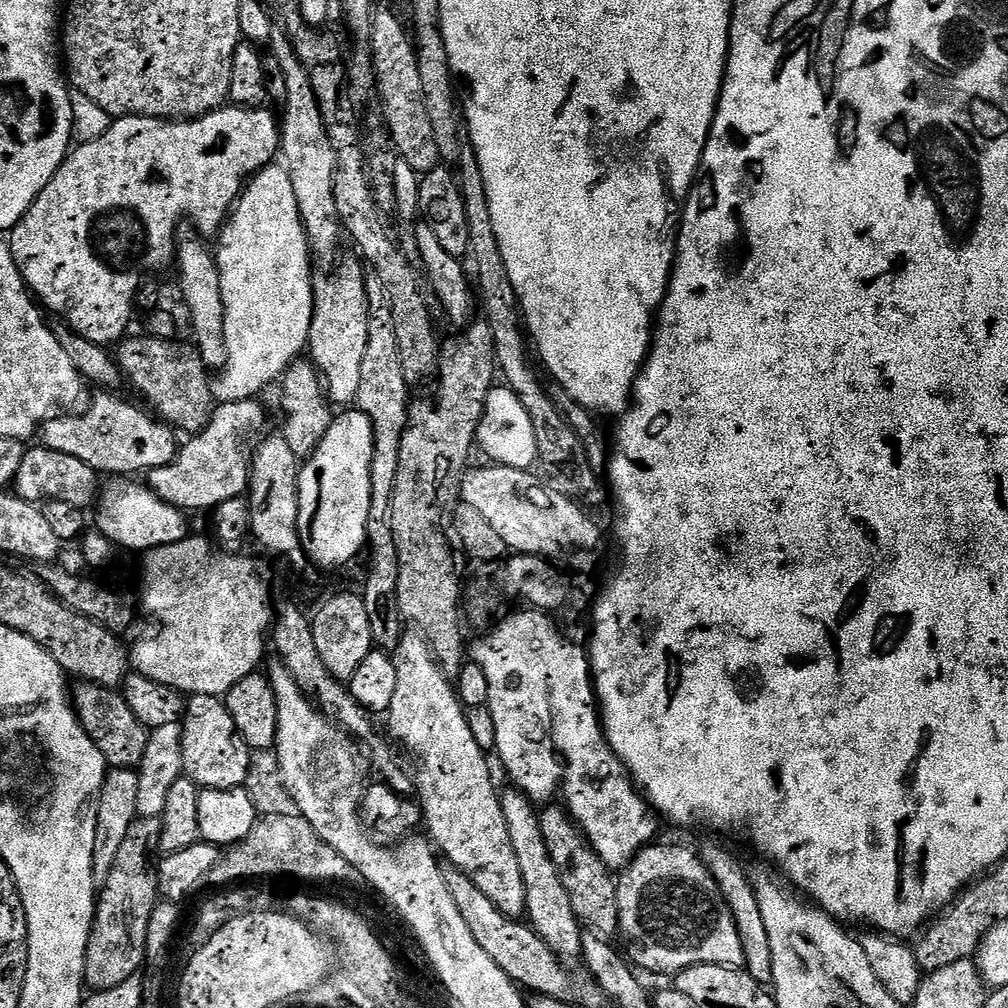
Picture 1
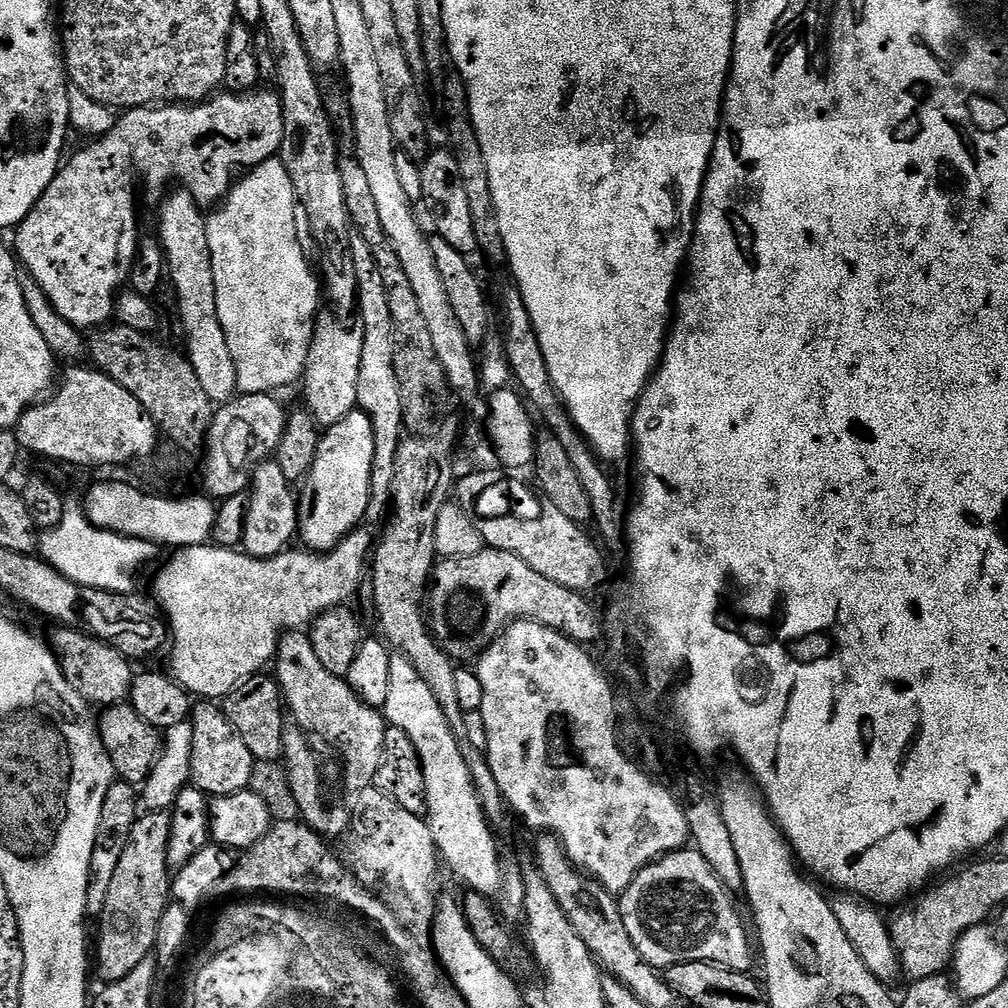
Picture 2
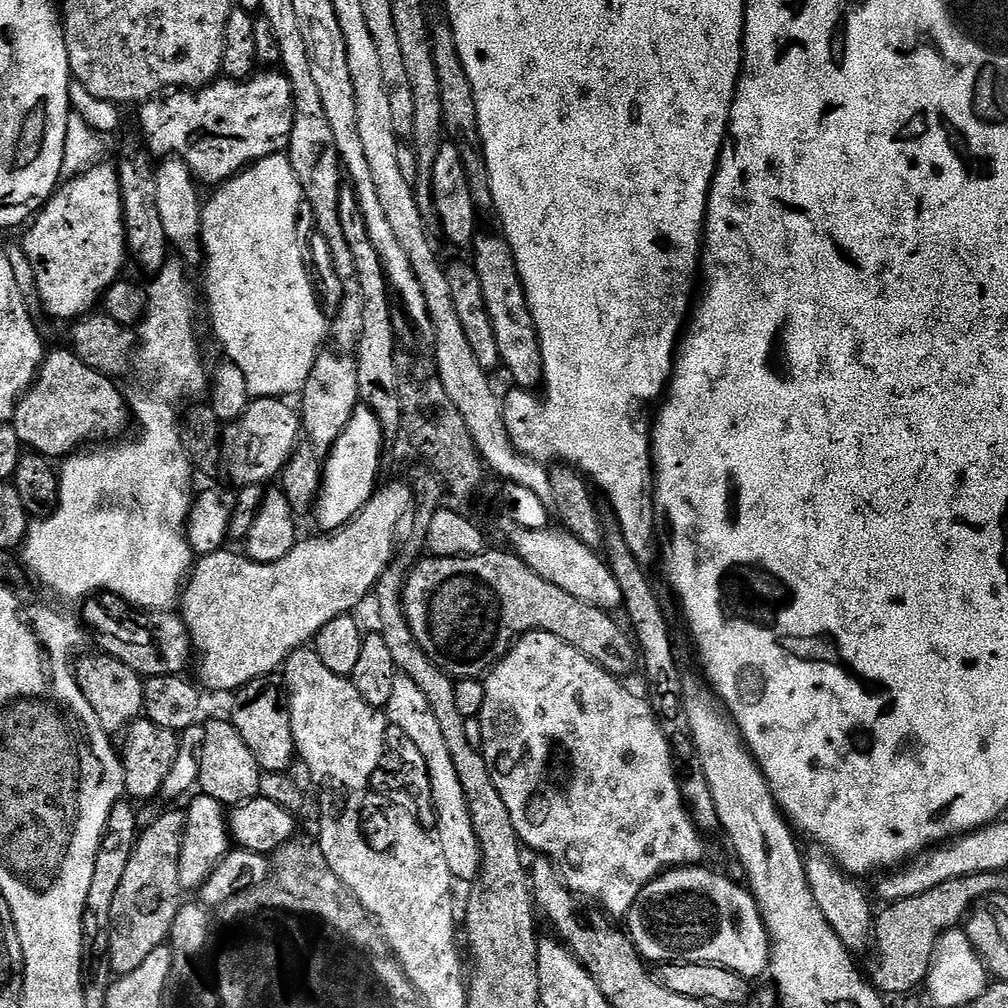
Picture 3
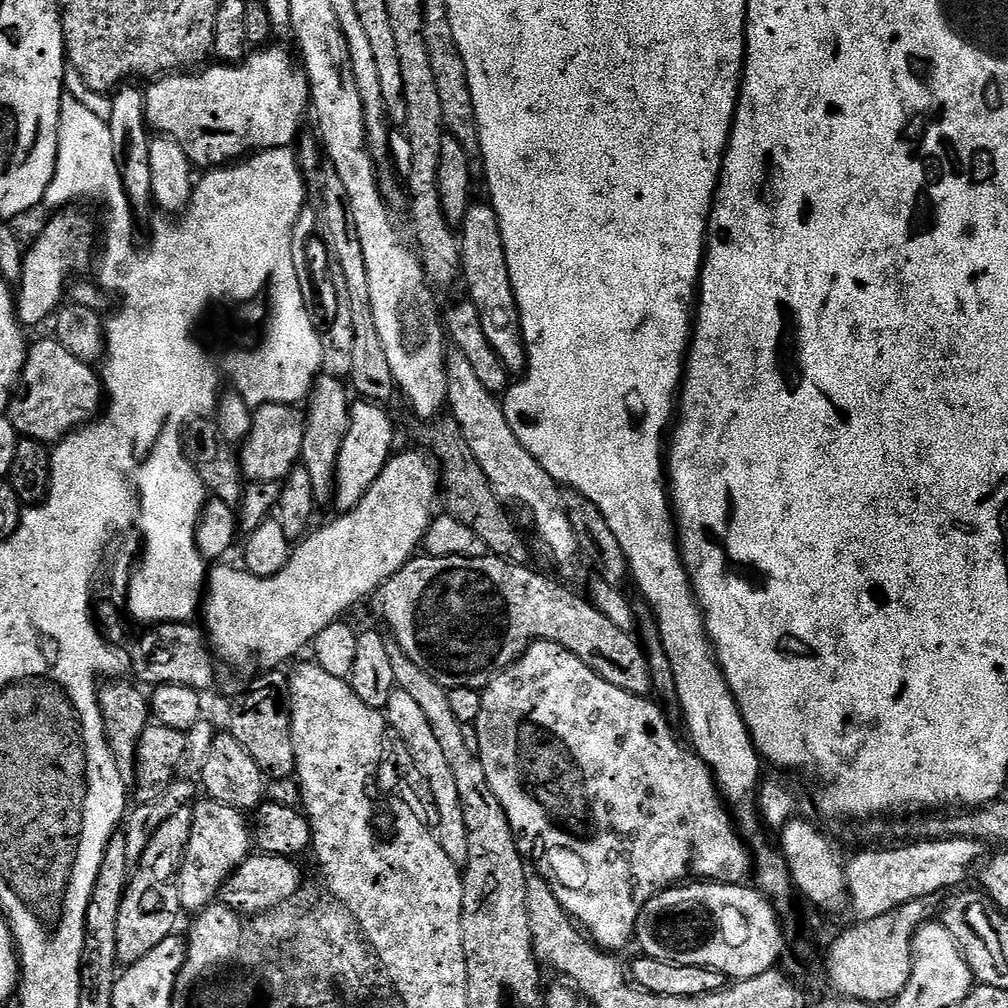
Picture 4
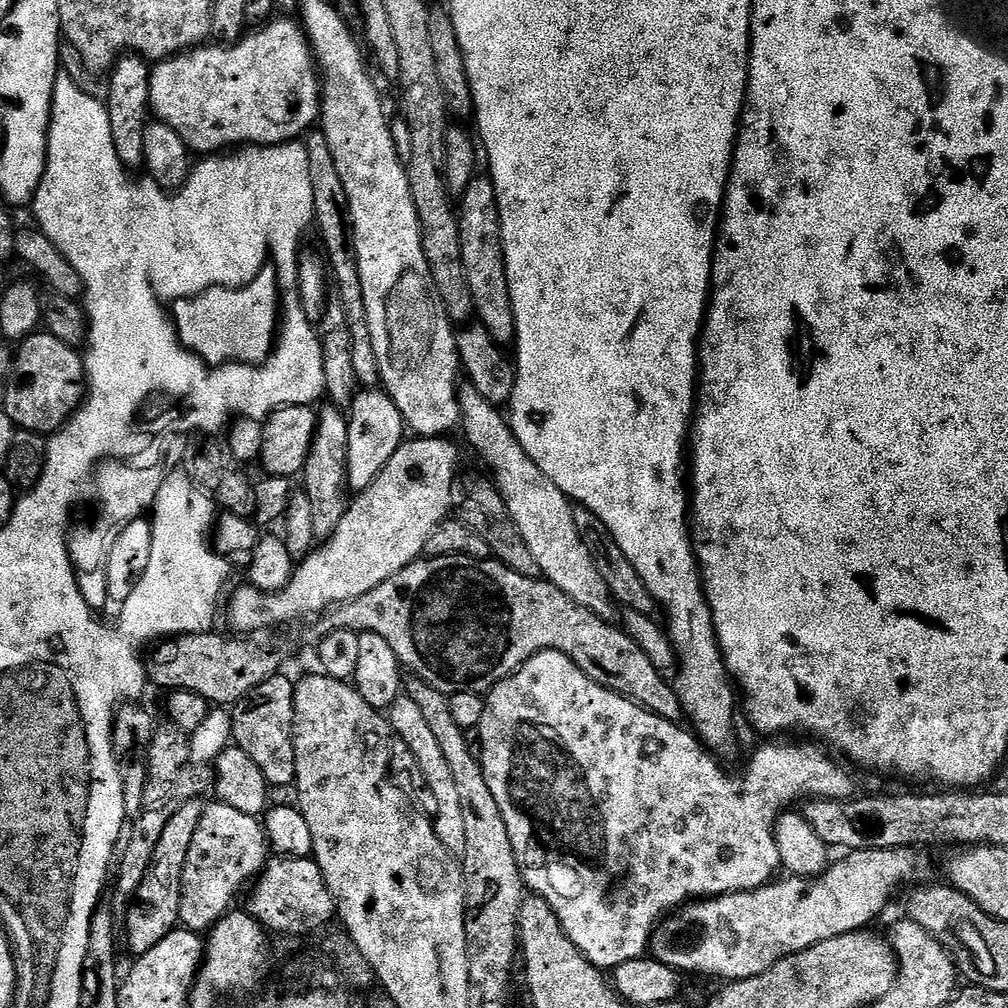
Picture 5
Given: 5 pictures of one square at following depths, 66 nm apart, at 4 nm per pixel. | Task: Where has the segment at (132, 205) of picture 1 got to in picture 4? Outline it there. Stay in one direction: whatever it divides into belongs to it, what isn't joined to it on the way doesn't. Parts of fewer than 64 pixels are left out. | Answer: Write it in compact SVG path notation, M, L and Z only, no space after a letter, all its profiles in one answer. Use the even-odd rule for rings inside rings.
M261 47L245 56L238 64L216 62L213 63L213 68L204 66L187 74L165 74L149 83L144 92L148 128L153 133L172 136L174 142L178 142L178 146L186 150L193 165L200 170L228 166L249 154L269 148L295 145L301 135L304 115L309 115L310 112L308 78L303 71L298 70L297 61L294 56L292 61L292 56L286 49L272 47ZM56 214L52 221L45 226L40 232L40 237L33 242L24 253L24 270L22 278L18 282L18 295L15 297L16 311L20 317L21 324L31 326L31 324L40 324L44 319L55 313L61 307L62 301L65 299L64 287L68 284L68 275L71 272L80 272L88 263L93 263L94 252L92 256L92 247L97 247L98 236L92 233L92 228L80 216L64 216L68 214Z

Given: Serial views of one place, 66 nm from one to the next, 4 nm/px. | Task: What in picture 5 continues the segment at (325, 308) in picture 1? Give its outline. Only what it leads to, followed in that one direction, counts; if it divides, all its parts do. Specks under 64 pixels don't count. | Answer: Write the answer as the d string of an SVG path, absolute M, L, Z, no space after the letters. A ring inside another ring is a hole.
M335 406L319 409L314 442L306 458L302 473L302 491L310 498L314 517L314 534L323 542L338 530L350 503L348 486L348 451L350 450L350 430L348 416Z

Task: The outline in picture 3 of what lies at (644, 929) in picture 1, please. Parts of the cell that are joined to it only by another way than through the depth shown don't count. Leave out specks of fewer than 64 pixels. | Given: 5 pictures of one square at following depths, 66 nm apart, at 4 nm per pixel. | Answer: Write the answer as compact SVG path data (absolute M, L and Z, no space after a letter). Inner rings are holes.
M705 866L670 868L656 876L638 894L634 906L626 917L626 931L636 945L636 951L645 961L662 964L713 964L755 982L767 973L772 958L772 946L768 942L768 931L756 900L743 883L735 884Z

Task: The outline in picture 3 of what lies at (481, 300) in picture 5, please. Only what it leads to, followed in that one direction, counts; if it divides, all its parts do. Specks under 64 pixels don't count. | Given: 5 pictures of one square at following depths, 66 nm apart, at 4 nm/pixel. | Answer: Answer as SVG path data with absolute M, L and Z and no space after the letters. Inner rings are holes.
M477 235L470 245L470 263L476 272L479 285L482 286L482 298L486 298L486 314L490 314L490 326L494 326L494 342L498 342L498 354L503 371L508 371L508 376L513 380L515 387L520 390L536 390L544 382L544 363L542 362L542 350L540 339L534 326L534 318L530 314L528 299L524 293L524 287L518 274L518 266L512 257L512 247L503 235L484 236Z

